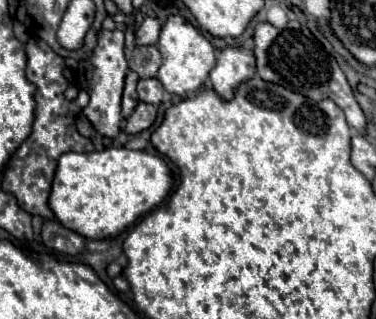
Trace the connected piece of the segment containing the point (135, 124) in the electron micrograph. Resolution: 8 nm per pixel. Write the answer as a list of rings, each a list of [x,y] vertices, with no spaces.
[[[139,103],[137,109],[133,111],[133,115],[127,119],[127,125],[125,125],[125,131],[129,135],[137,135],[145,129],[149,129],[157,119],[157,107],[155,105],[149,105],[149,103]]]

